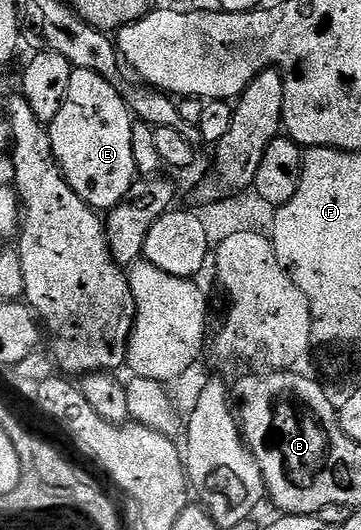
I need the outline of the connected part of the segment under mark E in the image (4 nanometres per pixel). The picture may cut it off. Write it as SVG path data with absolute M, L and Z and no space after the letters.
M75 69L58 117L47 124L56 164L65 181L98 213L107 213L120 204L138 178L132 148L133 122L132 112L110 81L90 73L90 69Z

